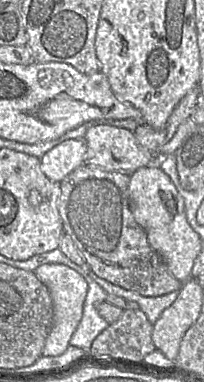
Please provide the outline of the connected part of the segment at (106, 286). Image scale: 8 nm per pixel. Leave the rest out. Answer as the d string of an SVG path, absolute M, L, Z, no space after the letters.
M90 270L87 274L103 288L107 294L113 294L122 297L126 300L134 301L139 305L141 311L145 313L149 322L153 325L162 312L168 308L177 298L179 290L175 290L161 296L142 296L134 291L123 289L120 286L113 285L112 283L102 278L96 278Z

